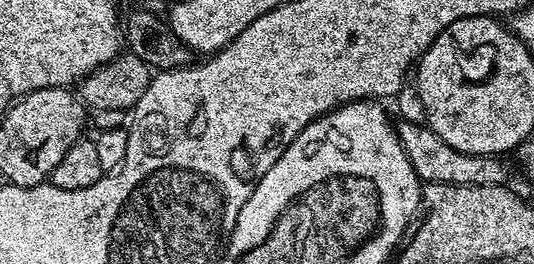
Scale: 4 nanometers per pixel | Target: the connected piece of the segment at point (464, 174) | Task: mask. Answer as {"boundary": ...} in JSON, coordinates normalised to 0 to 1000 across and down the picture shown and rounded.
{"boundary":[[[747,451],[742,496],[757,553],[757,583],[764,583],[764,614],[772,614],[783,678],[800,697],[914,705],[916,697],[948,697],[953,686],[955,636],[946,621],[940,591],[901,591],[854,568],[839,553],[839,538],[831,538],[831,523],[824,523],[824,508],[816,508],[798,470]]]}

